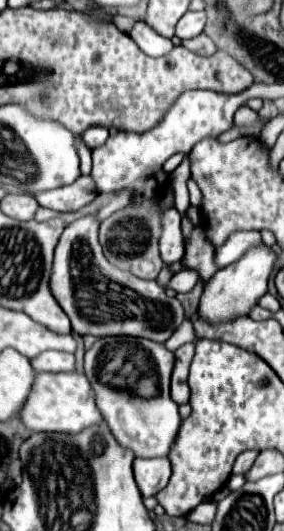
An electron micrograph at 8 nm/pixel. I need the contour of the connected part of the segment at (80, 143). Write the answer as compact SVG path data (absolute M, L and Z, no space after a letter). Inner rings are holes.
M75 135L75 149L77 149L79 159L81 159L81 173L89 175L91 173L91 149L85 145L81 135Z

